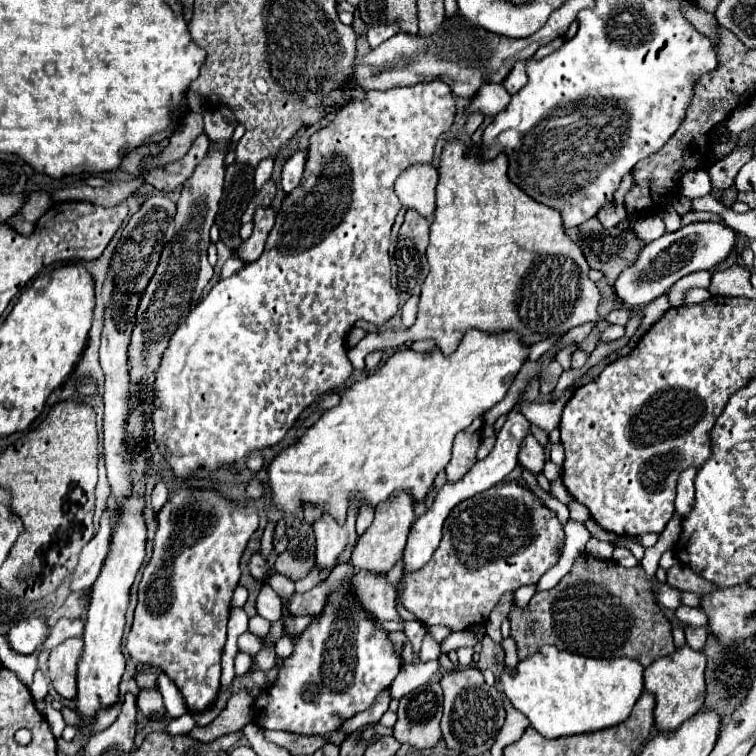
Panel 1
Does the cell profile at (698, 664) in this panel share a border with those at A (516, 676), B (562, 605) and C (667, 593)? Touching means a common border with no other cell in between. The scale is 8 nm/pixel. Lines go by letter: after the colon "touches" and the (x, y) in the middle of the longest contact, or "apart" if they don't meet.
A: touches (642, 678)
B: touches (658, 658)
C: apart

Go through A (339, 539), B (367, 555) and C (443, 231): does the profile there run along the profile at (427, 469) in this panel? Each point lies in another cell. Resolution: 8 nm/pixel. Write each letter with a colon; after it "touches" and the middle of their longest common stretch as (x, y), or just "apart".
A: touches (346, 514)
B: touches (396, 491)
C: touches (486, 332)

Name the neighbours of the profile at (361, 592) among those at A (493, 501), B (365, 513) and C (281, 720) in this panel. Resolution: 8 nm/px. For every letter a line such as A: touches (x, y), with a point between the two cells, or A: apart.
A: touches (396, 594)
B: apart
C: touches (362, 603)

